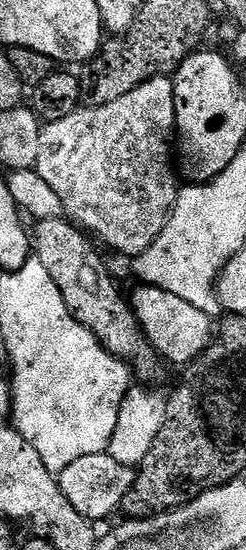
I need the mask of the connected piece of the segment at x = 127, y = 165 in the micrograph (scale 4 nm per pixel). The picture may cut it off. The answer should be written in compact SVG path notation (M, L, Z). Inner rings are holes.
M173 78L153 79L136 89L132 89L132 93L119 97L117 101L108 101L108 105L103 107L87 106L85 109L72 113L64 121L66 131L58 131L62 129L44 129L40 133L40 153L38 154L36 170L40 173L40 177L44 177L44 181L48 181L48 185L52 185L52 189L56 189L56 197L60 197L63 208L69 214L70 211L74 214L72 219L75 224L84 228L91 236L97 237L99 240L102 238L112 250L119 251L122 255L127 255L127 257L139 255L144 253L144 249L148 249L152 245L152 241L156 241L156 237L160 237L160 233L164 229L164 225L170 220L170 214L173 213L178 200L180 179L176 174L176 159L172 154L172 144L176 139L175 121L176 101L174 100Z

